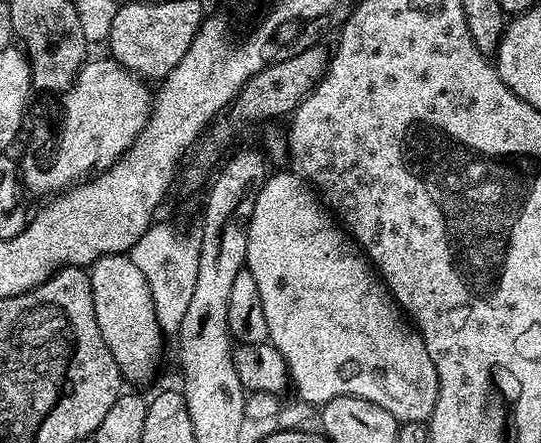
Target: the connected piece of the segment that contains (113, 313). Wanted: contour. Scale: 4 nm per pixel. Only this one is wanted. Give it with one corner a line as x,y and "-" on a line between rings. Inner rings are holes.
130,254
106,255
89,268
93,289
93,309
97,313
97,329
117,361
119,374
128,384
147,383
159,367
159,354
163,351
161,321
155,312
149,281
137,265
133,265

